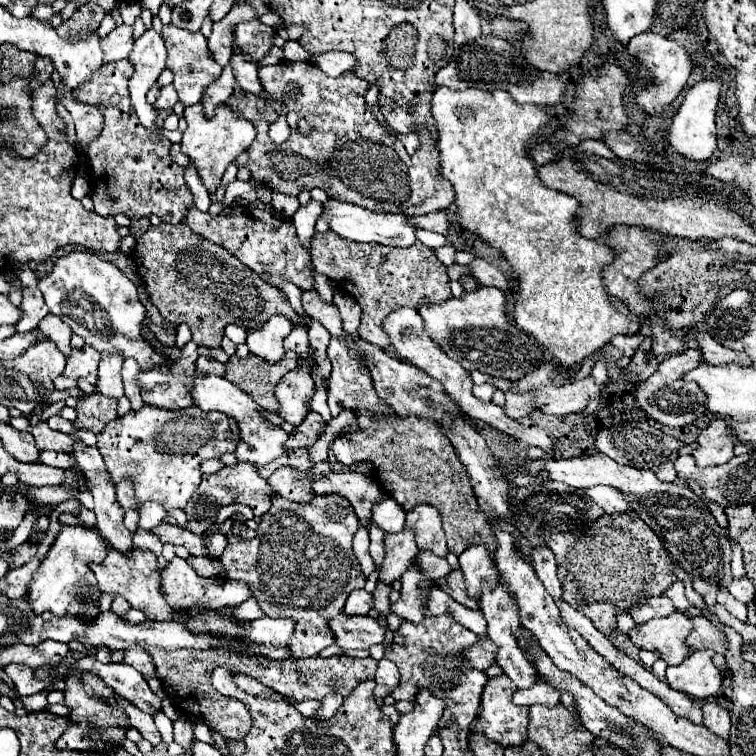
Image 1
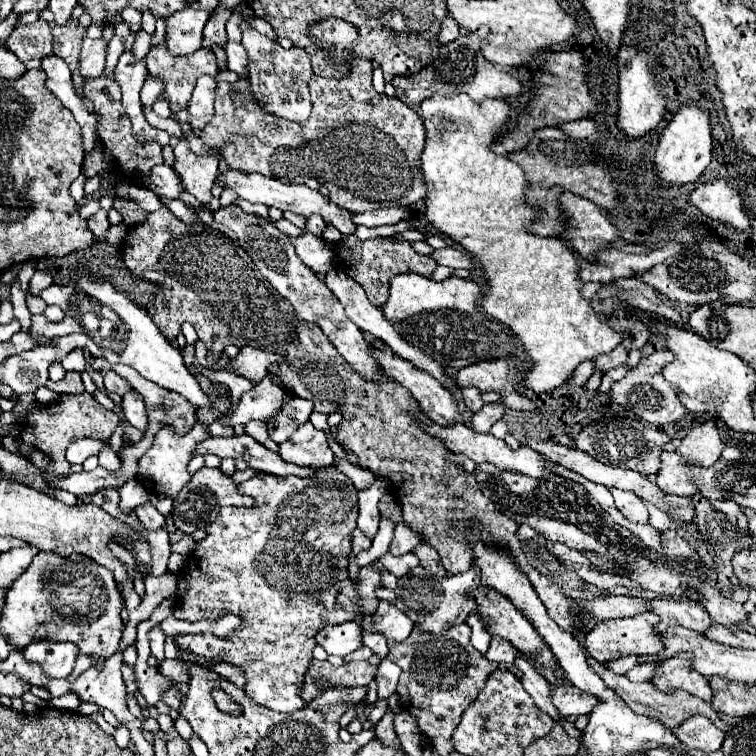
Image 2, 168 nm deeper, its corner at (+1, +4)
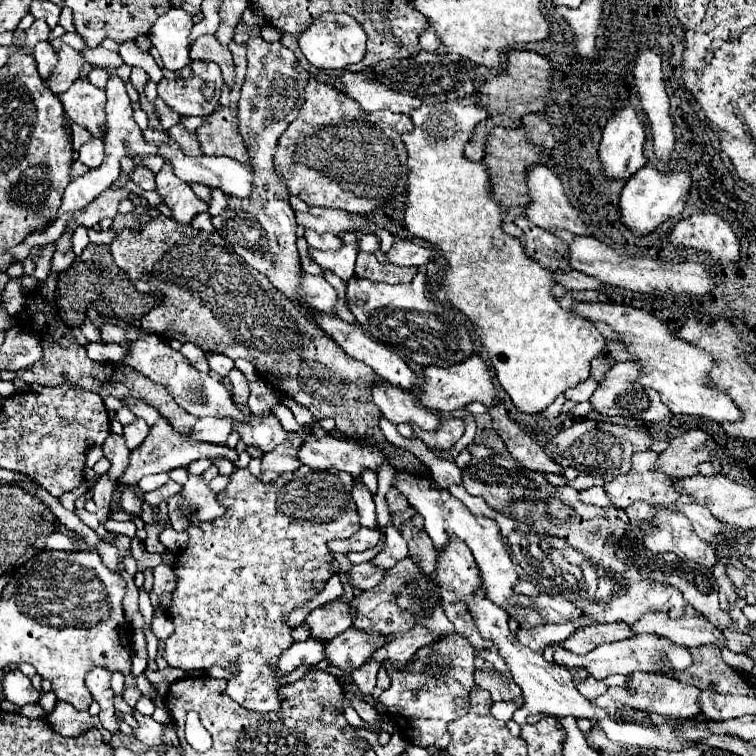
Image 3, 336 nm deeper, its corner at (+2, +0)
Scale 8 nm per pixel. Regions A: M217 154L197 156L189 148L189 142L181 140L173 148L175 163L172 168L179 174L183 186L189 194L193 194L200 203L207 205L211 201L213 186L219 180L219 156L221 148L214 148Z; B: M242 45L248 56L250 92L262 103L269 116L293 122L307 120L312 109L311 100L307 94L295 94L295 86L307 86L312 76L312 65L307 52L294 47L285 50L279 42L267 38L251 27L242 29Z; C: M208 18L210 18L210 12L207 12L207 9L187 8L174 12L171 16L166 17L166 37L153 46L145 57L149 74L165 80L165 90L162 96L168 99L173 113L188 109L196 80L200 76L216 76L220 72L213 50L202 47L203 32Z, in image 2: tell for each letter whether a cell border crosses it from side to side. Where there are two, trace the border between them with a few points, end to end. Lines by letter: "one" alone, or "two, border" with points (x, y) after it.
A: one
B: one
C: two, border (166, 37), (167, 49), (175, 55), (183, 55), (201, 48)

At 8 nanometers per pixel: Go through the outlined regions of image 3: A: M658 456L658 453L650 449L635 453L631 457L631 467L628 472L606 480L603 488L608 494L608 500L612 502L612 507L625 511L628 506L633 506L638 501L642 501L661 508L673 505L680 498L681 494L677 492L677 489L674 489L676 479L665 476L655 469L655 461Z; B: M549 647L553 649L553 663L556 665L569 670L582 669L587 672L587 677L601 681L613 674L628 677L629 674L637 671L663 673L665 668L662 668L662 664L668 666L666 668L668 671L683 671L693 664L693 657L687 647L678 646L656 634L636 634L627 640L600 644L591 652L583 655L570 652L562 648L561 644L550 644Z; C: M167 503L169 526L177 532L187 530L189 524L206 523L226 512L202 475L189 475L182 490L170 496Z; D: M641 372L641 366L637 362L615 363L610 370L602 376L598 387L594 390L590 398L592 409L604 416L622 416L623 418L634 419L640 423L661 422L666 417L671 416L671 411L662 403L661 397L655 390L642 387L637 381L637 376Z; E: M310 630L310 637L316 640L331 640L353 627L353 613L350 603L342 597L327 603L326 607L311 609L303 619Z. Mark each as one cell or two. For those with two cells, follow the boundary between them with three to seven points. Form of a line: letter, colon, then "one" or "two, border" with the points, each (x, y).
A: one
B: one
C: one
D: one
E: one

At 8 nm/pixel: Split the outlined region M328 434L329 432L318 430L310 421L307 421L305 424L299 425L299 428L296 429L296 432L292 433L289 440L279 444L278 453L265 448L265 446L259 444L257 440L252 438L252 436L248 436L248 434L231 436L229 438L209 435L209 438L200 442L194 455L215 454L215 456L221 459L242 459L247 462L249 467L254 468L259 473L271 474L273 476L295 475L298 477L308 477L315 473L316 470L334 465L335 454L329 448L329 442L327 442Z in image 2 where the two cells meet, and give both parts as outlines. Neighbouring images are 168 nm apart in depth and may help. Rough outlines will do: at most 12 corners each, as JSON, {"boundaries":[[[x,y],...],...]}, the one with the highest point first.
{"boundaries":[[[307,421],[279,444],[287,463],[332,466],[328,434]],[[243,434],[209,435],[194,455],[242,459],[259,473],[308,477],[315,469],[285,462]]]}

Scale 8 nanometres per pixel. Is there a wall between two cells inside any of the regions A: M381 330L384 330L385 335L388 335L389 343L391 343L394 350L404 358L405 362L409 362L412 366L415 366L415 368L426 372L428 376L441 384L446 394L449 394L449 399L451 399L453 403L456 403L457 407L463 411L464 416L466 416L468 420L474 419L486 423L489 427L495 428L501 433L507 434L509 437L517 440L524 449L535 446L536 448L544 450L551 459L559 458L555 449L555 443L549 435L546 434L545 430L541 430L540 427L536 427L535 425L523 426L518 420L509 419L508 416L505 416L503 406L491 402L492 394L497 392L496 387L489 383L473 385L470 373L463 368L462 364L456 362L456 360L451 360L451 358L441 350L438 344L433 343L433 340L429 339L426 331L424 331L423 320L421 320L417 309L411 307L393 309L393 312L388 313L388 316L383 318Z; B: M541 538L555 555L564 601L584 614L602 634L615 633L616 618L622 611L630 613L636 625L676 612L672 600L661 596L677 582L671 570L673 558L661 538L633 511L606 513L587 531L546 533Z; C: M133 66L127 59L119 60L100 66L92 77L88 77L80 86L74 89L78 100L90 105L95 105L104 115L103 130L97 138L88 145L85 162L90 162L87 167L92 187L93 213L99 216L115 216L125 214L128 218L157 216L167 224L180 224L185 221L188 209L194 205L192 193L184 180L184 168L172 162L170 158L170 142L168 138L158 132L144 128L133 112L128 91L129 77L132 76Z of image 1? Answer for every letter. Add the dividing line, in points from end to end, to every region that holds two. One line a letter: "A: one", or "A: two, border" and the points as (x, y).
A: two, border (473, 385), (471, 392), (474, 395), (483, 401), (490, 401)
B: two, border (660, 595), (643, 597), (630, 607), (629, 612)
C: one

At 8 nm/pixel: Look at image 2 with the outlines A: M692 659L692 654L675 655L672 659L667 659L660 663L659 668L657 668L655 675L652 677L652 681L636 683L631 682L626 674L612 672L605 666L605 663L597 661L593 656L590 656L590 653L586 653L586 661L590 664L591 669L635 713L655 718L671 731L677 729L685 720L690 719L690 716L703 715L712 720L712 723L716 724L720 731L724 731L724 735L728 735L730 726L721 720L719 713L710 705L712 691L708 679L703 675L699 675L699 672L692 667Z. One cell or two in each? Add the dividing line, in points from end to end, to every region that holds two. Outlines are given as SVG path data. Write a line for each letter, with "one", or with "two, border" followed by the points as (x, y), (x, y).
A: two, border (652, 681), (660, 691), (668, 689), (683, 690), (709, 703)

